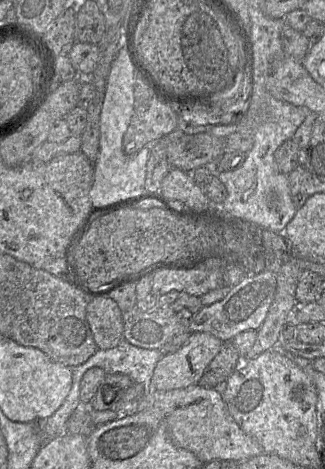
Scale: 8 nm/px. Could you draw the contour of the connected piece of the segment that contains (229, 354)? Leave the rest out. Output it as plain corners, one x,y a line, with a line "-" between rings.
223,342
219,353
204,371
200,385
217,389
221,393
221,387
241,363
242,358
233,343

